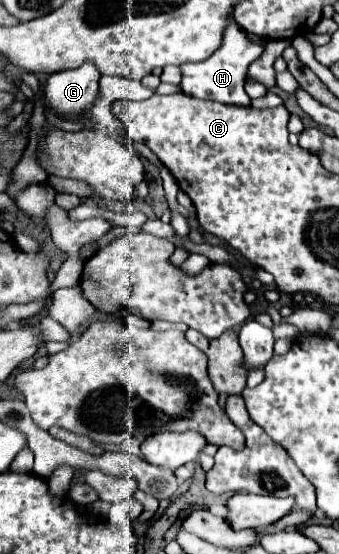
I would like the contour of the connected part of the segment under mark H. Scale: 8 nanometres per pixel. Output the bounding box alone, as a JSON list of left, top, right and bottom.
[181,23,265,105]

